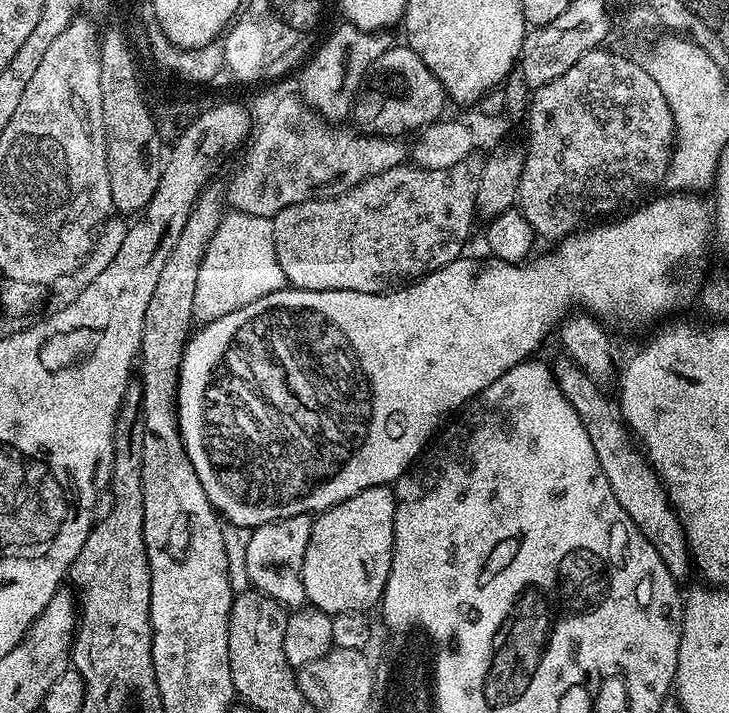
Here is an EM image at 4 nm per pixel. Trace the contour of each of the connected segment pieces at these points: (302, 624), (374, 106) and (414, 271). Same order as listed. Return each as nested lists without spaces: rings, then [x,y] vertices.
[[[294,514],[290,518],[278,518],[247,533],[248,545],[244,548],[244,572],[253,589],[274,598],[285,609],[300,608],[289,615],[286,622],[286,662],[291,668],[299,669],[314,658],[322,658],[333,648],[332,616],[320,608],[305,606],[304,583],[302,582],[302,562],[306,558],[306,546],[310,546],[310,530],[313,517],[309,514]]]
[[[389,46],[372,63],[372,71],[367,73],[350,116],[353,121],[356,119],[355,127],[361,133],[400,138],[403,132],[415,133],[436,123],[445,115],[444,104],[446,93],[442,82],[438,82],[426,62],[422,62],[410,47]]]
[[[469,158],[446,170],[426,170],[405,162],[382,174],[374,174],[337,196],[286,206],[286,210],[271,217],[274,232],[282,232],[283,236],[291,232],[296,252],[302,251],[305,244],[316,252],[316,284],[303,284],[300,288],[315,292],[391,292],[415,284],[424,276],[442,270],[442,266],[461,259],[463,252],[460,251],[472,232],[472,216],[477,215],[476,191],[481,165],[474,161]]]

